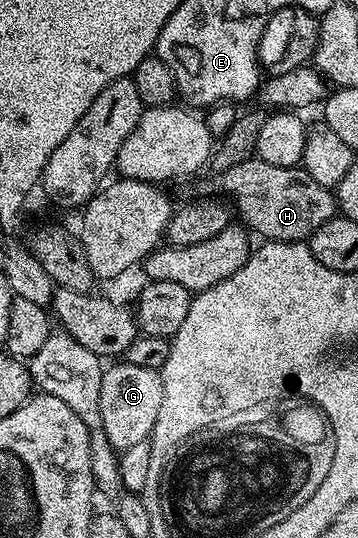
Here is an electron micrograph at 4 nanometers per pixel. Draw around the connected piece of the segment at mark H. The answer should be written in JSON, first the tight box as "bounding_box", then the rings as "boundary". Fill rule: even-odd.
{"bounding_box":[214,159,338,242],"boundary":[[[253,159],[246,163],[238,163],[238,167],[230,167],[230,171],[215,174],[214,180],[216,180],[216,189],[220,192],[217,194],[227,198],[235,216],[239,220],[241,217],[245,221],[243,224],[253,234],[256,232],[260,239],[307,242],[311,233],[318,231],[322,223],[326,223],[338,213],[335,192],[322,187],[322,183],[310,179],[310,175],[302,167],[274,167],[274,163]]]}

